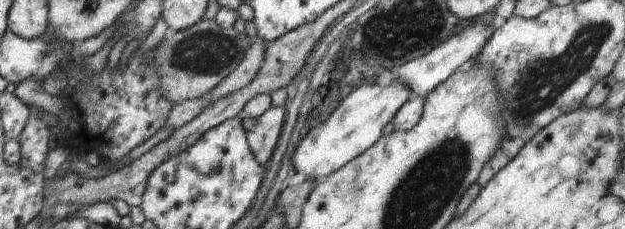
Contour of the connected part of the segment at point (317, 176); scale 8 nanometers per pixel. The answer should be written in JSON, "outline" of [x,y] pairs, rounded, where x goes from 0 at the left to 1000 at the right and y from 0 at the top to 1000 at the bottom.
{"outline":[[[638,349],[611,380],[603,362],[574,376],[546,441],[512,550],[494,568],[469,672],[469,712],[478,755],[486,755],[501,790],[514,790],[533,747],[566,699],[576,668],[589,655],[610,594],[610,572],[638,472],[661,419],[659,389]]]}

